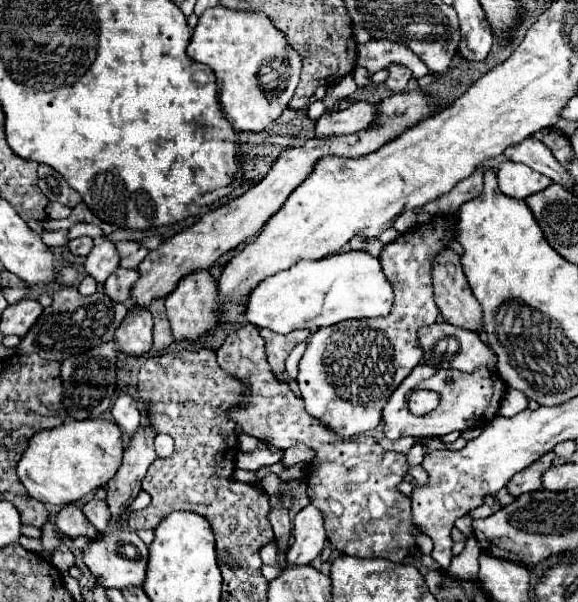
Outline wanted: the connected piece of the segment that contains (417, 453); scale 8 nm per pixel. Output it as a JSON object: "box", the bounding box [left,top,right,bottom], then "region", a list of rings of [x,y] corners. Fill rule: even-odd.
{"box":[407,442,425,466],"region":[[[415,442],[415,446],[407,454],[407,464],[417,466],[417,464],[423,462],[423,458],[425,458],[425,446],[421,442]]]}

